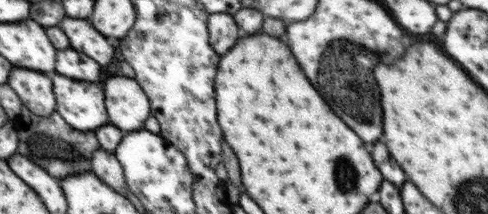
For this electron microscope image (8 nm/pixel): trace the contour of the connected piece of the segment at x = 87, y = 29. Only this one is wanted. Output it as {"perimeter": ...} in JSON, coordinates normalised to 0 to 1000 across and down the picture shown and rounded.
{"perimeter":[[[129,84],[121,121],[137,150],[137,178],[141,178],[150,234],[162,234],[162,243],[186,262],[207,308],[215,308],[232,280],[232,215],[178,93]]]}

